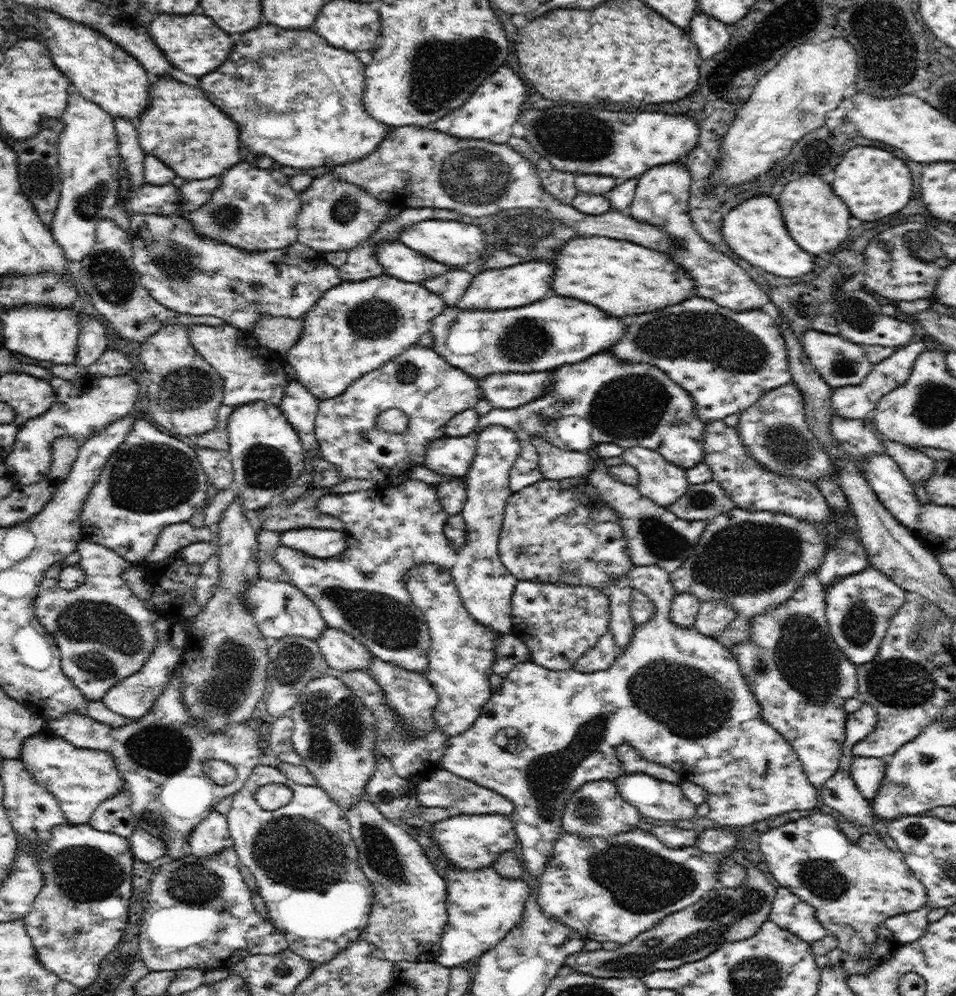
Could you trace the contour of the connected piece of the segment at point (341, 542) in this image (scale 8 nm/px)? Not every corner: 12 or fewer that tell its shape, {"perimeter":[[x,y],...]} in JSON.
{"perimeter":[[292,529],[281,544],[316,558],[337,557],[346,530]]}

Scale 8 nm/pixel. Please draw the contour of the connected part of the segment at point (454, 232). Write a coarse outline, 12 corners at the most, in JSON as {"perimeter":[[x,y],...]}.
{"perimeter":[[428,219],[399,241],[442,264],[478,261],[486,237],[476,224]]}

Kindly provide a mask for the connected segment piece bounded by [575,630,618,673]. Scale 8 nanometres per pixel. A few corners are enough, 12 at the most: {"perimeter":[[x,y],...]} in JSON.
{"perimeter":[[608,630],[576,661],[578,672],[608,670],[618,646]]}

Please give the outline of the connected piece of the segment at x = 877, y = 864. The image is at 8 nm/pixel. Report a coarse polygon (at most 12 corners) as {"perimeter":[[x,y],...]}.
{"perimeter":[[810,812],[764,831],[770,874],[852,958],[927,903],[880,835]]}

